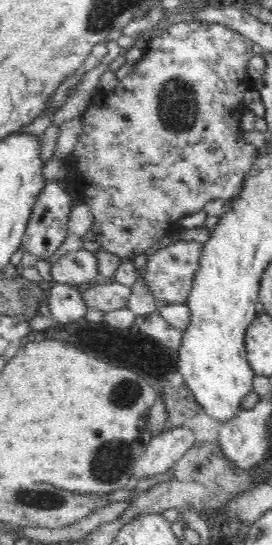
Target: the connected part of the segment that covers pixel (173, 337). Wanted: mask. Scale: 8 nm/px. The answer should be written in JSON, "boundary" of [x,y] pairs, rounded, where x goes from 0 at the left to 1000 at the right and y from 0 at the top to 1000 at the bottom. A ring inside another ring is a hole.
{"boundary":[[[581,569],[555,576],[504,580],[496,591],[518,609],[540,617],[555,617],[570,626],[581,624],[592,633],[621,640],[654,642],[669,626],[669,609],[629,598]]]}

